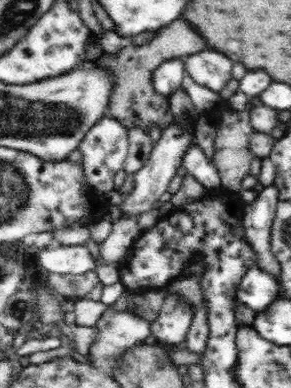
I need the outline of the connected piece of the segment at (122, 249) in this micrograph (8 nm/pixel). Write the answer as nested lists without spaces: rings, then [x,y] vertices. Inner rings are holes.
[[[127,215],[112,223],[112,232],[100,245],[101,257],[109,263],[122,262],[129,246],[141,235],[143,231],[138,224],[139,215]]]

